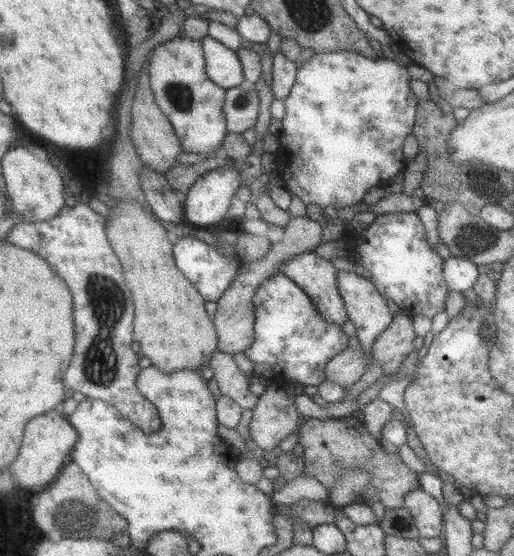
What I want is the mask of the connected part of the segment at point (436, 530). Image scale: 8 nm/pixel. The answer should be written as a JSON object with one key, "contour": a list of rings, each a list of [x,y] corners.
{"contour":[[[418,488],[405,494],[405,507],[414,517],[422,538],[442,537],[444,528],[442,503]]]}

